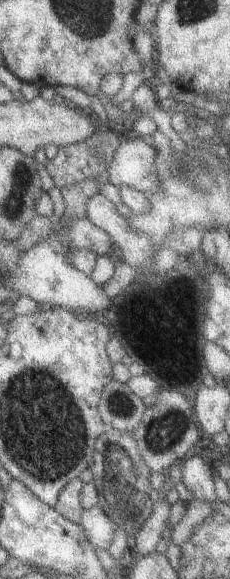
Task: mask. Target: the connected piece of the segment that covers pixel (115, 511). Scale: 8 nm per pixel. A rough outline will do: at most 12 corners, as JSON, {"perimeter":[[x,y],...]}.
{"perimeter":[[106,427],[89,467],[115,526],[153,509],[150,468],[132,431]]}

